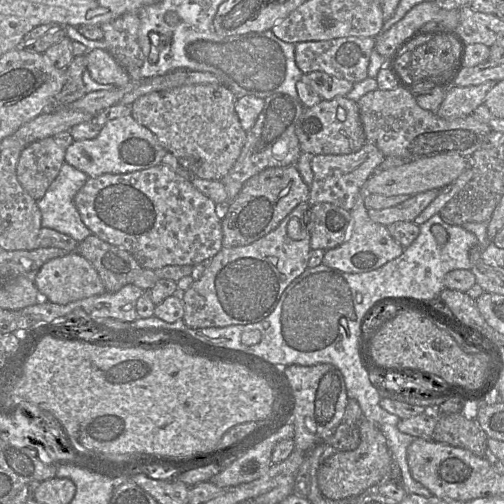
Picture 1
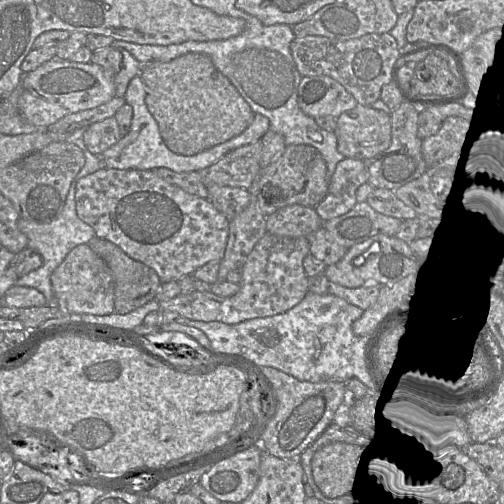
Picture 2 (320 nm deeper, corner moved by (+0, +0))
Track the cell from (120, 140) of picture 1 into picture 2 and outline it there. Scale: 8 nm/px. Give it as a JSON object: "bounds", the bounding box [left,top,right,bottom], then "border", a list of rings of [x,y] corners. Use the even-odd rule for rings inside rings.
{"bounds":[100,75,270,173],"border":[[[136,75],[130,80],[124,96],[126,103],[133,109],[131,128],[129,132],[122,136],[116,144],[105,150],[100,155],[106,168],[120,170],[152,170],[158,168],[168,168],[177,173],[198,172],[213,165],[230,151],[260,140],[269,129],[270,122],[268,118],[261,114],[255,113],[251,124],[242,133],[231,138],[230,140],[192,156],[179,155],[172,152],[166,146],[159,131],[157,122],[146,107],[145,96],[146,91],[144,83],[140,75]]]}

